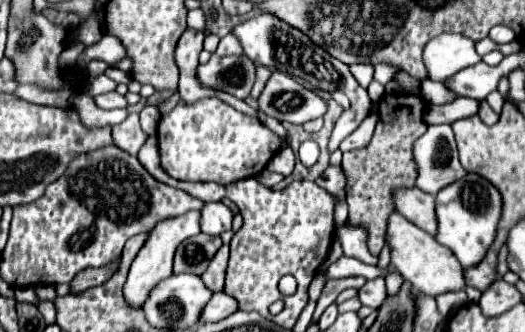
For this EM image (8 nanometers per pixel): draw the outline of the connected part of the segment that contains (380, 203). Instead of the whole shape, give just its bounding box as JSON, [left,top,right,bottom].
[342,93,428,254]

